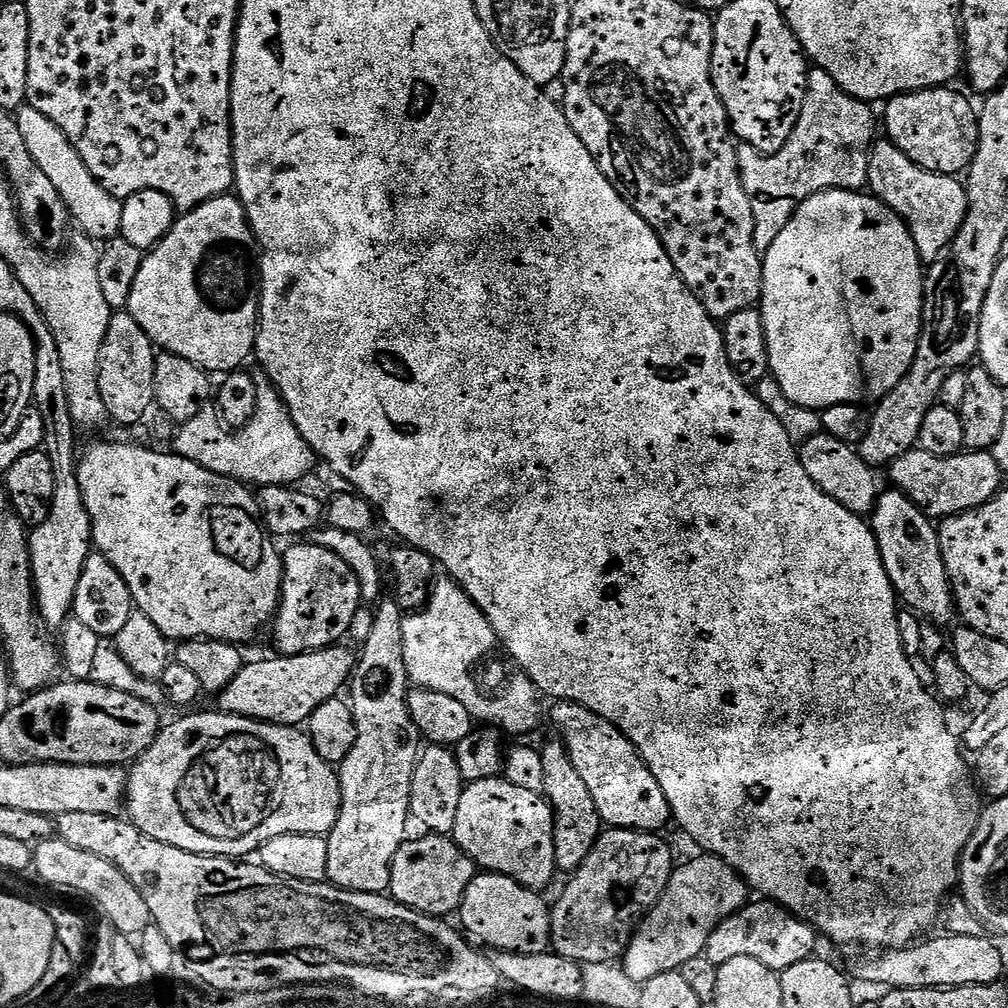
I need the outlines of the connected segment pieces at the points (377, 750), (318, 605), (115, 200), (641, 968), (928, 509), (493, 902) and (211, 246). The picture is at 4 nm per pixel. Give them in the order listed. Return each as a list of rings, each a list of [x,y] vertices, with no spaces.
[[[396,598],[381,599],[375,605],[376,613],[370,616],[372,629],[362,641],[359,649],[356,669],[352,672],[350,689],[352,698],[350,705],[353,718],[357,724],[357,738],[350,752],[338,764],[340,778],[340,813],[338,822],[334,822],[332,831],[328,833],[328,853],[326,854],[326,870],[328,880],[337,888],[345,888],[351,892],[379,892],[387,893],[390,889],[390,874],[394,854],[404,844],[409,835],[410,798],[412,797],[412,779],[416,762],[422,751],[422,737],[420,727],[408,709],[408,694],[410,681],[406,670],[404,657],[404,625],[405,609]]]
[[[296,542],[289,552],[283,553],[284,585],[280,588],[280,607],[270,625],[270,633],[285,656],[294,656],[297,652],[310,652],[317,648],[335,645],[344,635],[349,635],[362,605],[360,580],[342,562],[337,552],[330,551],[311,542]]]
[[[31,106],[21,107],[15,113],[15,118],[18,130],[22,130],[22,138],[26,141],[26,150],[30,150],[30,158],[34,158],[42,174],[46,174],[46,178],[54,182],[54,190],[58,190],[75,225],[77,222],[86,235],[93,236],[100,240],[99,242],[107,242],[120,235],[123,199],[110,194],[100,184],[100,180],[94,178],[94,174],[90,172],[66,134],[50,118],[46,118],[46,114],[34,110]]]
[[[700,854],[697,860],[675,869],[668,889],[642,923],[632,933],[622,957],[626,975],[639,986],[658,974],[675,972],[695,956],[701,955],[710,934],[727,916],[749,903],[750,889],[744,879],[724,860],[711,854]]]
[[[919,446],[899,456],[890,466],[892,480],[929,518],[957,516],[995,498],[1001,491],[1002,473],[988,450],[965,450],[957,456],[935,456]]]
[[[481,871],[479,874],[473,876],[470,886],[466,886],[466,894],[462,898],[458,909],[458,917],[460,916],[461,924],[459,924],[459,927],[473,941],[481,940],[481,942],[476,942],[479,942],[481,945],[489,944],[489,949],[497,952],[542,954],[549,951],[552,942],[552,914],[550,904],[547,904],[540,896],[543,895],[539,891],[514,882],[514,878],[503,876],[497,872]]]
[[[225,194],[215,196],[212,200],[207,200],[205,204],[200,204],[197,208],[187,209],[172,225],[172,229],[162,237],[160,243],[145,255],[142,266],[138,270],[138,278],[134,278],[134,290],[130,290],[130,302],[127,312],[129,312],[138,324],[142,326],[148,334],[152,343],[157,349],[174,352],[200,365],[205,370],[212,368],[226,368],[225,370],[236,370],[244,366],[253,355],[256,347],[256,330],[260,326],[260,286],[258,283],[258,241],[252,233],[252,226],[248,221],[248,209],[241,204],[235,195]]]

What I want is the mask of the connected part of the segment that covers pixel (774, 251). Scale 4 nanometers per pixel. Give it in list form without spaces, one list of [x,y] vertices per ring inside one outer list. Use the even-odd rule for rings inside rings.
[[[829,188],[827,192],[814,194],[797,208],[790,218],[786,230],[774,238],[774,246],[763,253],[764,290],[760,293],[758,307],[760,317],[766,330],[768,343],[768,367],[770,374],[782,386],[786,398],[803,408],[823,410],[839,404],[858,404],[861,406],[879,402],[910,370],[916,360],[916,351],[920,341],[920,322],[924,319],[924,277],[925,269],[918,250],[914,246],[914,238],[907,224],[897,212],[890,210],[871,194],[863,191],[847,192],[844,188]]]

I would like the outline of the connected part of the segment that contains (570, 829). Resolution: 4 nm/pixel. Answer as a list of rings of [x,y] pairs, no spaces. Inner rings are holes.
[[[556,738],[542,748],[542,770],[546,773],[543,795],[552,805],[552,815],[556,817],[554,826],[554,858],[556,867],[561,873],[571,874],[586,862],[590,850],[594,850],[597,838],[602,831],[602,821],[598,814],[598,806],[590,794],[590,786],[582,774],[578,774],[578,766],[574,766],[572,754],[563,739]]]

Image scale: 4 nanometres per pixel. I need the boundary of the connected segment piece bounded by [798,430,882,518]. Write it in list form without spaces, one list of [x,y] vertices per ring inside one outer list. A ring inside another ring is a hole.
[[[821,430],[799,445],[800,461],[814,478],[814,482],[830,498],[834,498],[846,510],[861,518],[867,517],[876,506],[876,499],[882,491],[881,485],[876,485],[877,473],[860,457],[859,451],[853,445],[834,438]]]

